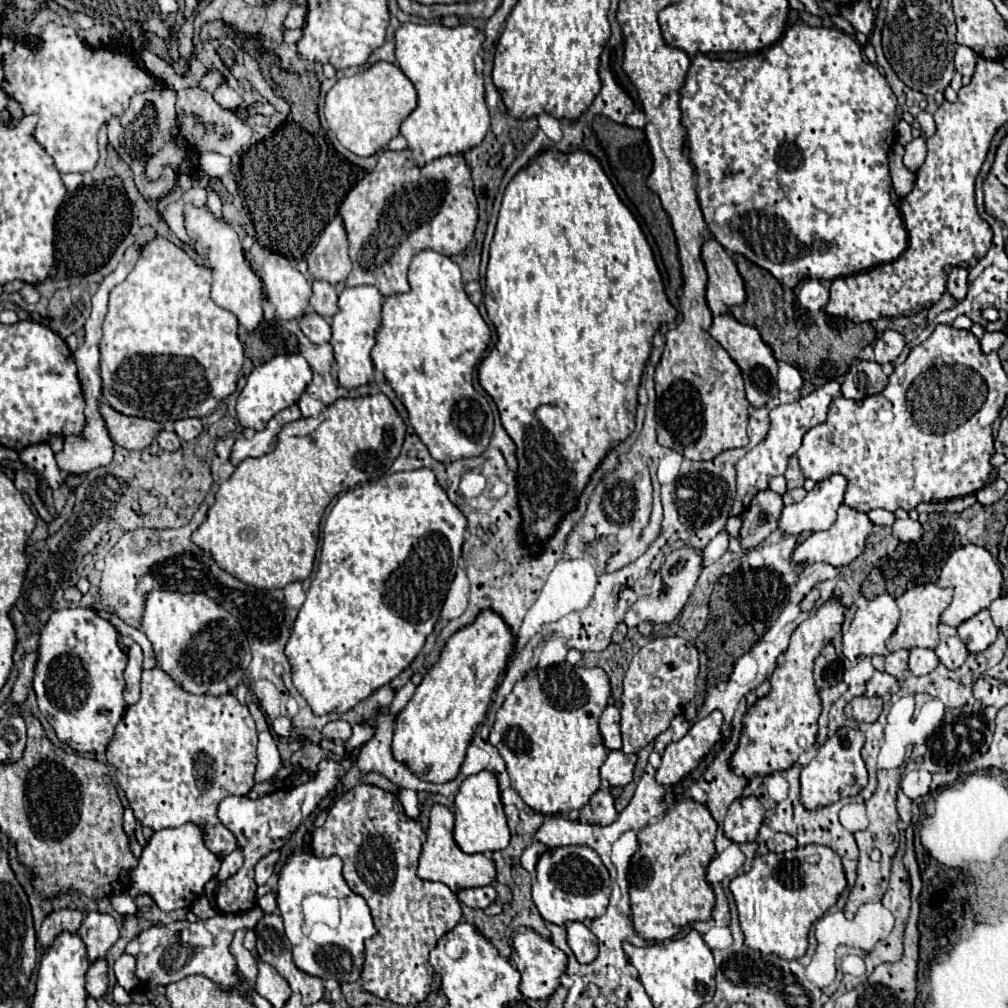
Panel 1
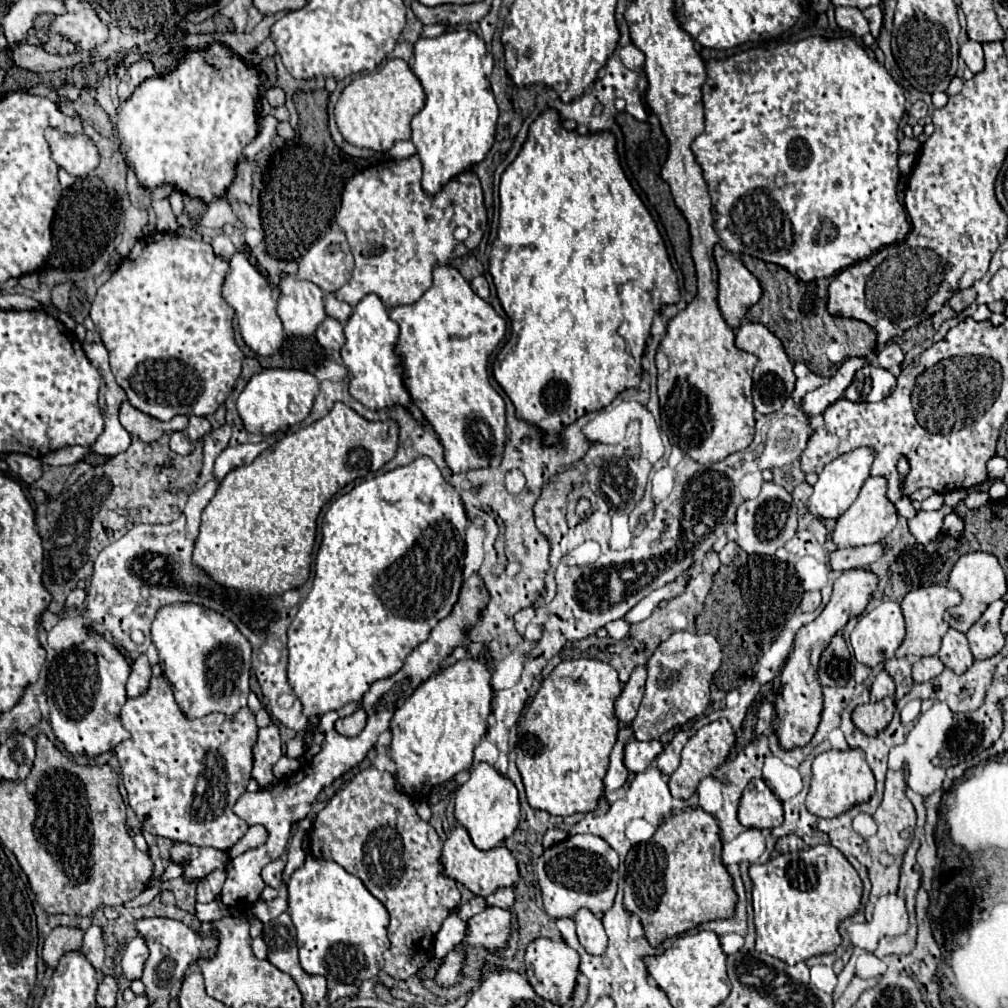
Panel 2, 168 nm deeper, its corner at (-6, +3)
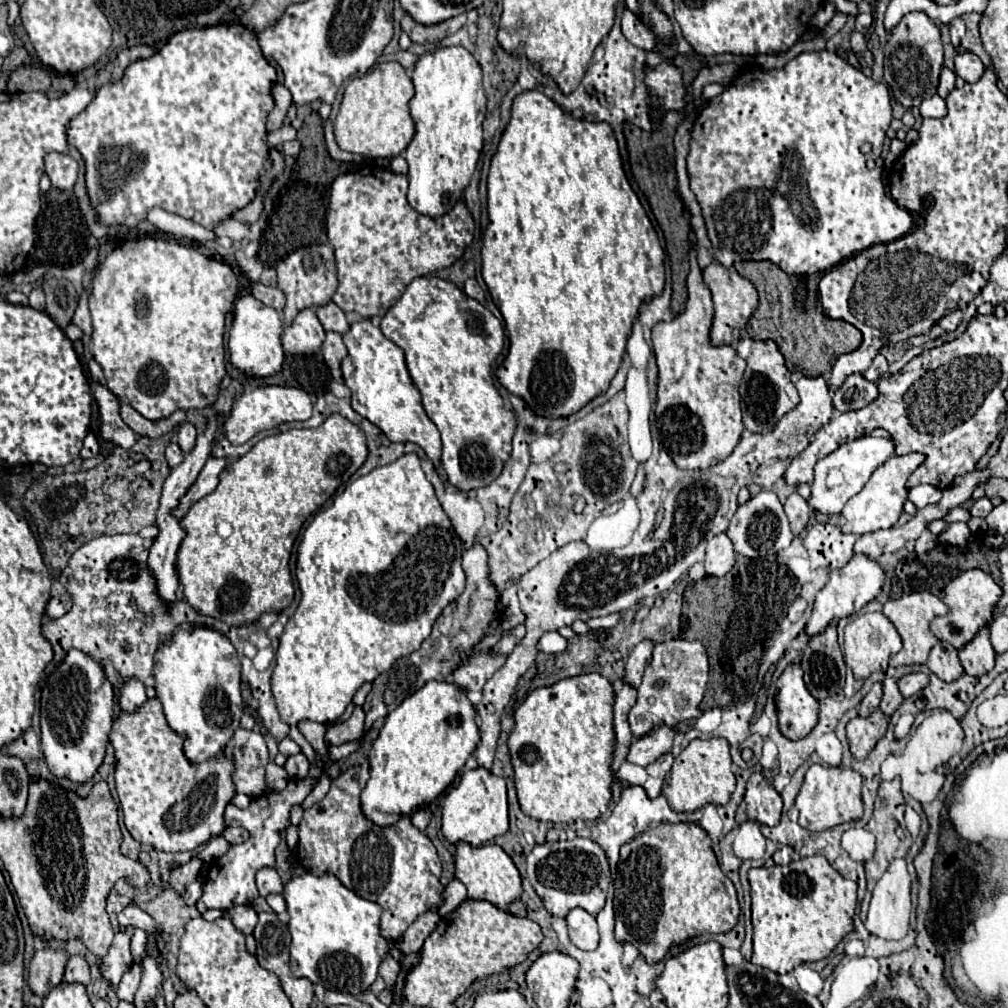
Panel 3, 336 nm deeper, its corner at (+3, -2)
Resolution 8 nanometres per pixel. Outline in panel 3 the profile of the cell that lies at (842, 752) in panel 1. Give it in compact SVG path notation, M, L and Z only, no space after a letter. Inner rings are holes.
M811 765L809 771L805 773L805 781L797 795L795 807L799 811L799 825L809 831L827 831L839 823L861 819L863 815L861 775L847 767Z

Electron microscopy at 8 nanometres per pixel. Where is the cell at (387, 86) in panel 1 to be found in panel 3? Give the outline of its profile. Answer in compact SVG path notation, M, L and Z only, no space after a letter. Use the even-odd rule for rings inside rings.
M397 61L379 63L363 77L349 81L343 93L339 115L333 123L337 145L343 151L359 153L373 159L389 159L403 153L415 135L415 123L409 115L409 99L413 97L413 83L407 71Z

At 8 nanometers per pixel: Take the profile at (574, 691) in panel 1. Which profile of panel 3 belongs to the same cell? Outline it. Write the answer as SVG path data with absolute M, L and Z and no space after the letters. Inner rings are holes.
M587 673L579 677L561 679L551 687L529 693L523 705L515 711L515 727L509 735L511 763L515 769L515 787L521 811L537 821L573 823L593 821L603 815L611 801L613 785L613 753L615 753L615 729L613 729L613 685L599 673Z

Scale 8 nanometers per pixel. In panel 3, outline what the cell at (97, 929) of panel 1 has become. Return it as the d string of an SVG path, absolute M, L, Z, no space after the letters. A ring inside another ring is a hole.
M81 955L69 957L63 981L67 981L67 983L81 983L81 985L89 985L91 983L89 965L87 965L87 961Z

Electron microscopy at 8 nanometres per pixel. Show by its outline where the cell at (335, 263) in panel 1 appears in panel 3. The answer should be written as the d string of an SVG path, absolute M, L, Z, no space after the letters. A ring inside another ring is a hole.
M311 245L305 249L297 249L291 255L287 255L285 259L281 259L277 265L277 287L287 297L285 309L283 309L283 313L285 313L283 325L289 325L295 319L295 315L305 307L327 305L331 301L337 285L339 285L337 265L335 265L333 249L329 245Z

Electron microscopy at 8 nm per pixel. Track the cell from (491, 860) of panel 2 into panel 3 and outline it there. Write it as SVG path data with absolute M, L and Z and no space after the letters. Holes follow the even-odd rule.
M457 843L455 851L455 877L467 887L467 897L469 899L485 899L493 903L499 909L507 909L509 903L521 897L523 887L521 887L521 875L511 861L511 857L495 843L481 845L481 847L471 847L469 843Z

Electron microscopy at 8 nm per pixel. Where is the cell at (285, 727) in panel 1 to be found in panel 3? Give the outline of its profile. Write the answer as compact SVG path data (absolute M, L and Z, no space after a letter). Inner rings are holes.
M237 729L233 735L231 753L235 761L233 783L237 793L245 793L249 797L263 795L267 791L265 765L269 761L263 735L247 729Z

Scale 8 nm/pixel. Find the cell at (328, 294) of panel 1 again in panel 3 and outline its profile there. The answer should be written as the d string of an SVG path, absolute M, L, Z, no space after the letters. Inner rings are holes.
M333 301L327 303L325 307L317 307L315 313L317 313L325 331L335 331L335 333L341 333L341 335L349 331L349 323L345 319L343 309L337 307Z

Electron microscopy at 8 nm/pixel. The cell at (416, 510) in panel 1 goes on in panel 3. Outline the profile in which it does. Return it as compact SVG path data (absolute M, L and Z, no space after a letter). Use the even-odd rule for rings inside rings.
M405 453L389 465L375 467L371 473L355 479L339 497L335 497L331 507L319 511L315 515L315 519L309 523L309 527L305 529L303 539L301 539L299 549L297 549L295 577L297 577L297 583L301 589L301 601L299 601L295 615L289 619L289 623L285 625L285 631L281 635L279 649L275 655L275 669L273 669L273 677L271 677L273 697L277 703L277 711L281 715L281 721L287 725L297 725L303 719L319 721L319 723L335 721L337 717L343 715L345 707L351 703L353 695L357 693L357 689L363 683L373 681L377 675L387 671L397 659L417 651L421 647L421 643L431 635L433 623L441 615L443 607L449 605L465 587L465 573L461 569L461 555L463 555L463 541L453 531L449 517L445 515L439 499L435 497L433 485L427 481L417 453Z

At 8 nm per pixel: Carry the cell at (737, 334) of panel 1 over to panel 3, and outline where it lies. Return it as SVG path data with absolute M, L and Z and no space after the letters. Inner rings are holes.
M743 337L737 343L737 353L747 363L747 369L739 387L745 429L751 433L771 433L775 423L785 413L789 413L799 405L797 389L791 383L791 373L785 367L785 359L773 341L755 341L751 337Z

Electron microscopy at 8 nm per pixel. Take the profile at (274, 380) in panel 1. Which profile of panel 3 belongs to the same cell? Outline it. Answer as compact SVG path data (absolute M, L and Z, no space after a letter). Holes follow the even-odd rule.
M269 385L269 387L257 387L253 391L245 391L237 403L231 409L229 419L225 421L225 437L233 445L241 445L259 431L273 429L281 423L287 421L307 421L311 417L311 399L303 389L295 387L279 387L279 385Z

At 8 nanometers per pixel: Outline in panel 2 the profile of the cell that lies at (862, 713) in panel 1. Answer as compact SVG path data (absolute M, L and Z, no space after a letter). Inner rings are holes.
M884 698L880 702L868 702L862 706L856 706L852 712L852 722L864 732L864 734L878 734L884 730L894 716L894 698Z

